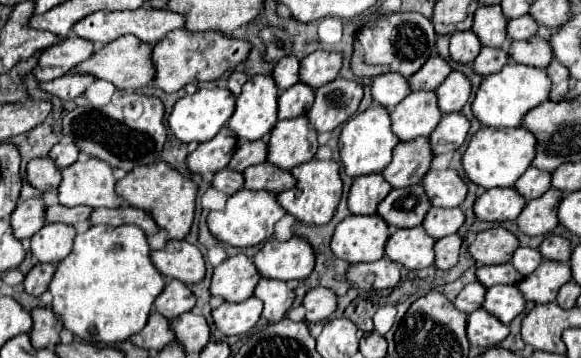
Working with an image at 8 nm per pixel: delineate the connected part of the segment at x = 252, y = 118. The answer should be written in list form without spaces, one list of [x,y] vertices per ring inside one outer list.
[[[251,77],[237,97],[235,113],[227,121],[227,129],[241,141],[257,141],[265,137],[277,123],[277,97],[279,91],[271,77]]]

